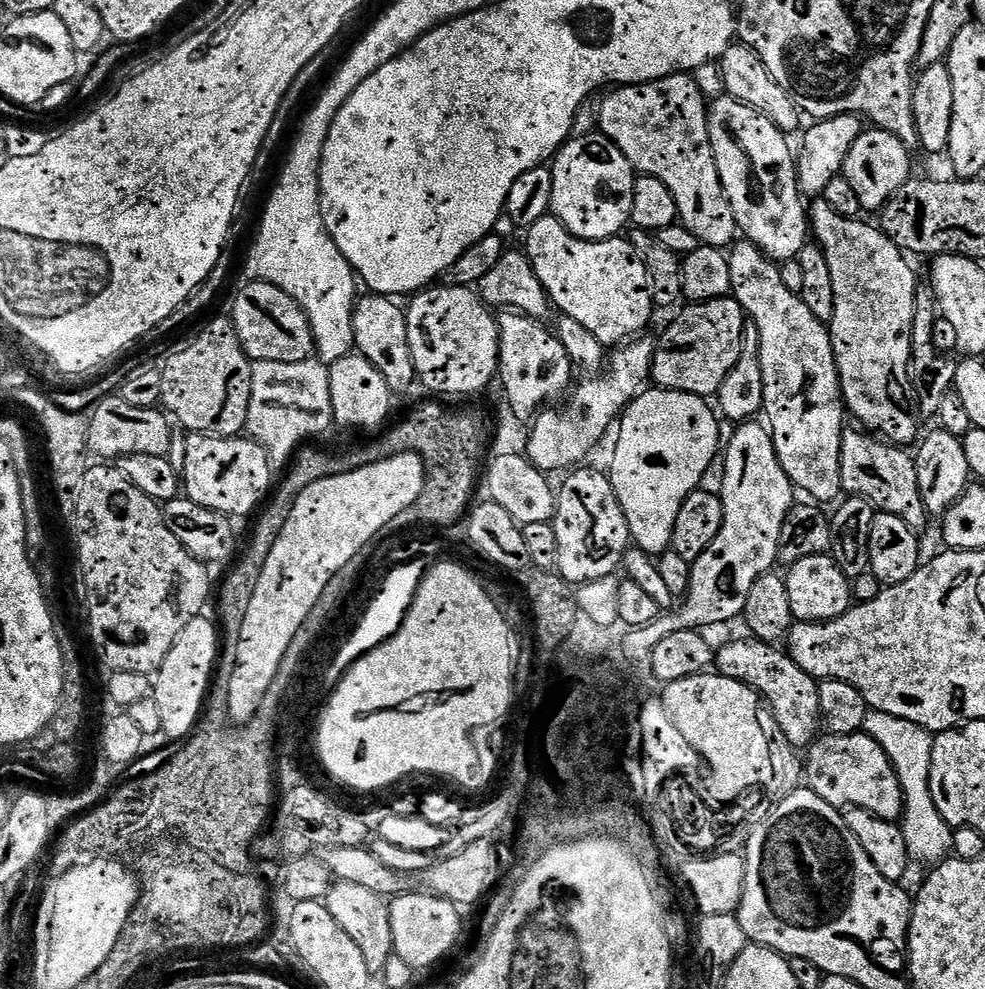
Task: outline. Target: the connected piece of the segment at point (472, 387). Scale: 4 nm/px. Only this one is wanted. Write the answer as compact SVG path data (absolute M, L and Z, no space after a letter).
M432 286L427 290L421 290L411 297L412 305L407 305L406 315L408 318L408 342L410 354L414 358L414 370L416 371L419 383L425 384L432 392L440 396L472 396L475 392L482 393L497 379L500 371L500 327L495 315L491 316L489 307L480 299L479 295L471 287L449 288L445 286Z

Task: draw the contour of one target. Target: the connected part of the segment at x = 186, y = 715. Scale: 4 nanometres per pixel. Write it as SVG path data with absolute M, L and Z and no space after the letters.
M204 614L195 616L182 630L182 634L178 634L170 654L166 654L166 662L162 662L154 676L154 699L161 715L160 731L172 740L183 741L197 727L205 711L206 697L218 663L218 628L206 617Z

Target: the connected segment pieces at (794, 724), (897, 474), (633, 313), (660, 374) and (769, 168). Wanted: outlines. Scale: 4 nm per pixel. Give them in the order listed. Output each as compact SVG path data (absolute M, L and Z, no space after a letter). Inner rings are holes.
M755 638L747 639L728 642L722 648L720 646L715 651L715 671L725 677L746 683L757 690L770 707L775 727L779 735L785 737L789 747L807 749L819 737L823 727L819 681L813 679L801 667L797 666L787 651L782 652L783 649Z
M852 426L845 427L843 432L840 447L840 486L845 495L864 498L877 511L902 518L917 534L923 533L928 520L930 521L930 514L925 510L921 491L918 490L915 457L909 451L902 451L895 445L880 441Z
M551 214L538 218L534 226L526 229L525 236L528 237L522 251L532 263L549 301L555 307L557 304L563 315L586 326L606 346L619 345L643 333L640 331L647 326L654 305L646 268L627 239L583 240L570 234L557 216Z
M731 295L723 296L717 300L705 300L703 302L692 302L687 305L688 309L677 318L672 324L672 329L664 336L664 341L659 341L656 350L656 359L652 362L652 374L650 377L651 383L658 388L668 388L672 392L688 392L692 396L702 396L705 398L712 398L719 393L722 382L726 382L726 378L730 374L730 370L734 370L734 366L740 357L742 350L742 342L744 341L744 321L746 313L744 307L740 305L737 300L732 299Z
M720 94L713 104L711 101L708 133L724 197L730 202L737 229L754 242L754 246L761 248L769 260L795 260L809 239L810 220L796 182L793 149L791 152L784 148L785 133L762 113L727 94ZM776 159L790 160L785 164L767 164L764 161Z

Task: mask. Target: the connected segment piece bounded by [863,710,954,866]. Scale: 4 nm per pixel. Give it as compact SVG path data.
M875 710L869 711L863 731L882 746L889 756L893 769L901 783L904 795L902 827L908 855L913 861L927 866L935 866L953 851L953 827L947 824L938 812L931 794L930 764L932 762L933 733L928 729L910 722L906 718L898 718L894 714L886 714Z

